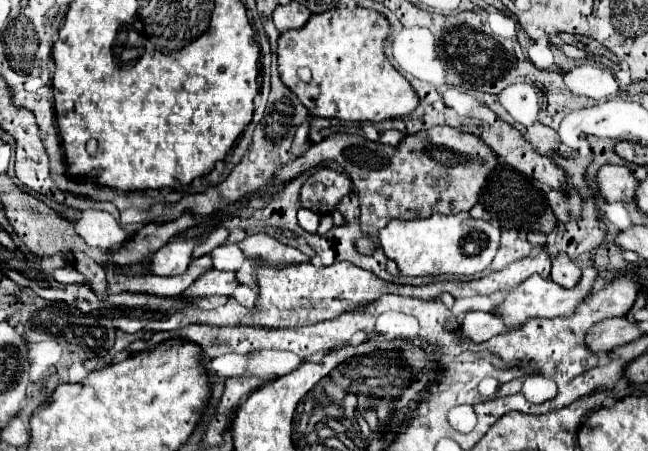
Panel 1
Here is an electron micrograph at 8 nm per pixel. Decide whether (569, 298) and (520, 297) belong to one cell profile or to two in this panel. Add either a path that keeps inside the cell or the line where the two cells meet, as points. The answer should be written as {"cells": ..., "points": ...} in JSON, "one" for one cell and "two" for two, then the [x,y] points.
{"cells":"one","points":[[565,305],[535,300]]}

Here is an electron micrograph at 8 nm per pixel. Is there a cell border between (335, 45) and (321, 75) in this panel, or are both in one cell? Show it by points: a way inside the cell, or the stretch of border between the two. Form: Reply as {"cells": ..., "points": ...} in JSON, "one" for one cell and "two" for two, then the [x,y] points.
{"cells":"one","points":[[330,60]]}

